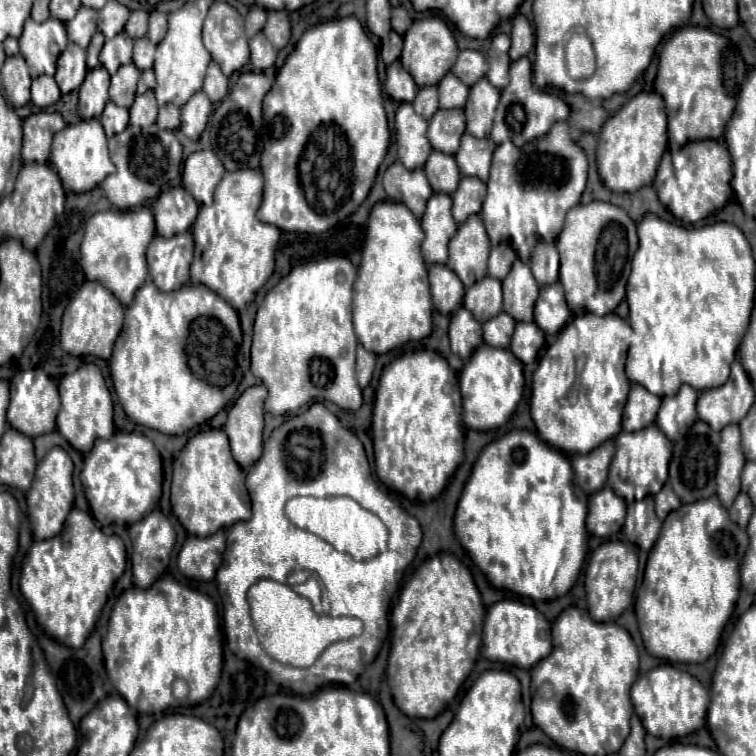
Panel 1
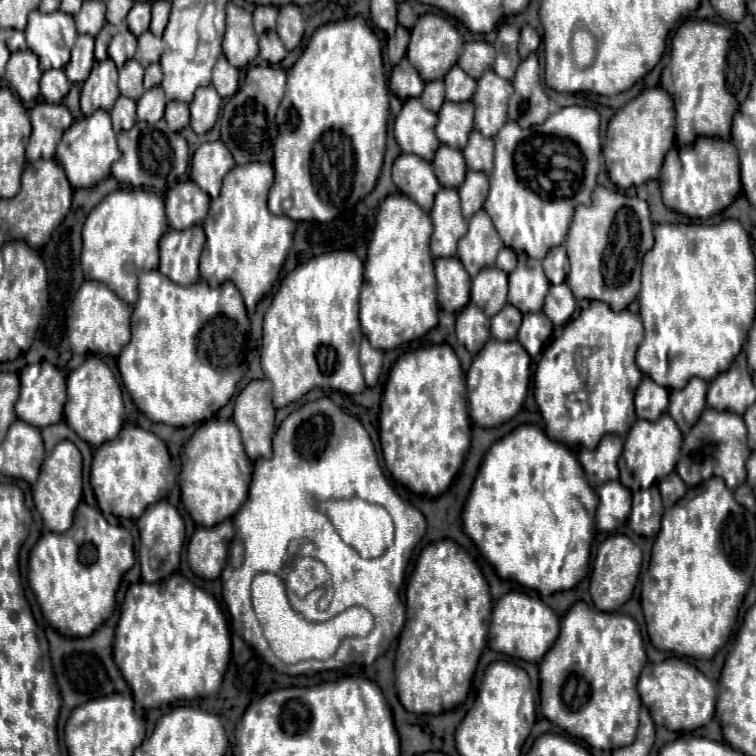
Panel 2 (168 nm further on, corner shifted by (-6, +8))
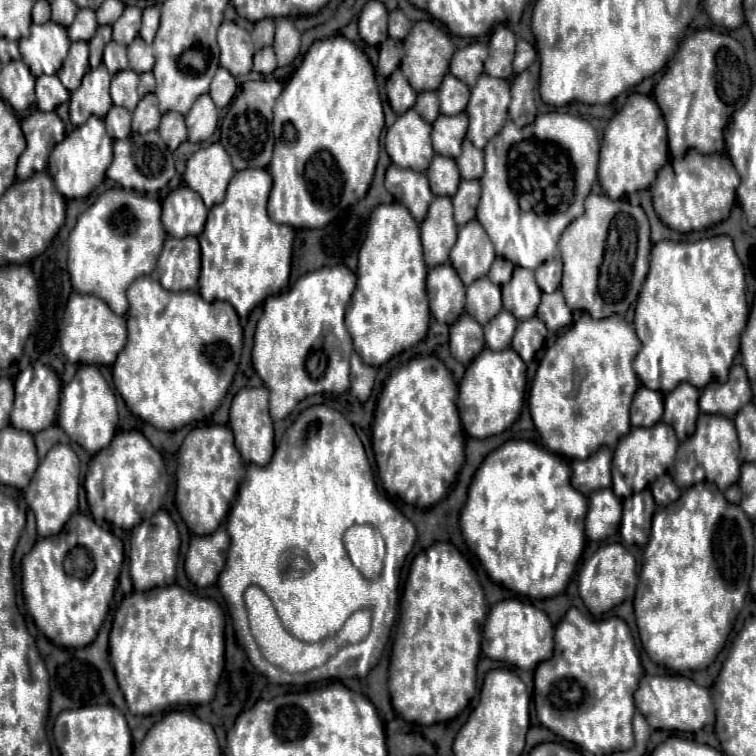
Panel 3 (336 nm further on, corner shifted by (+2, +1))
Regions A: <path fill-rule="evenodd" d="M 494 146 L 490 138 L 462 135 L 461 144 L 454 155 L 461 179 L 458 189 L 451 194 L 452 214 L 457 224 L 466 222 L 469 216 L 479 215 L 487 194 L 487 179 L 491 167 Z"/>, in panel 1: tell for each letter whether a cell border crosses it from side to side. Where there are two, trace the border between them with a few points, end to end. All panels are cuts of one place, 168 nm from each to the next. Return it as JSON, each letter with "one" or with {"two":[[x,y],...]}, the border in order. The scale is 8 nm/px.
{"A":{"two":[[461,177],[479,177],[486,183]]}}

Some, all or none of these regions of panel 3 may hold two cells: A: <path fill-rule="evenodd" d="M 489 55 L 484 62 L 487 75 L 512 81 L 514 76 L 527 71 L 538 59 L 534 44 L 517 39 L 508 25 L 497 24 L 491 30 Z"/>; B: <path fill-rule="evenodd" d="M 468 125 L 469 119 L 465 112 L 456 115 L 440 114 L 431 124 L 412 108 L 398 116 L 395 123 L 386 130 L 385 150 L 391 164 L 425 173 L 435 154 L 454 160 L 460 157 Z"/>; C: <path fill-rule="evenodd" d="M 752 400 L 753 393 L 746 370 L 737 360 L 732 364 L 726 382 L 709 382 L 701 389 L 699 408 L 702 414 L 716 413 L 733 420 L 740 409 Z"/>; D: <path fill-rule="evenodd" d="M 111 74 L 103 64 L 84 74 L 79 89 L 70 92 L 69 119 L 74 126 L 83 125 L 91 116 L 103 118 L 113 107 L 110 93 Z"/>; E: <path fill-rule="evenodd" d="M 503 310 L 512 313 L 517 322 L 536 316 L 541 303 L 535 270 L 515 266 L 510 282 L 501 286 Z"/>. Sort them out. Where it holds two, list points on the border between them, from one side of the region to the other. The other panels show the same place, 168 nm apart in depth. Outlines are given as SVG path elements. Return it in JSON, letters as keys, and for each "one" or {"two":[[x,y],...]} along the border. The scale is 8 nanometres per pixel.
{"A":{"two":[[518,39],[512,59],[513,76]]},"B":{"two":[[431,124],[430,138],[435,153]]},"C":"one","D":"one","E":"one"}

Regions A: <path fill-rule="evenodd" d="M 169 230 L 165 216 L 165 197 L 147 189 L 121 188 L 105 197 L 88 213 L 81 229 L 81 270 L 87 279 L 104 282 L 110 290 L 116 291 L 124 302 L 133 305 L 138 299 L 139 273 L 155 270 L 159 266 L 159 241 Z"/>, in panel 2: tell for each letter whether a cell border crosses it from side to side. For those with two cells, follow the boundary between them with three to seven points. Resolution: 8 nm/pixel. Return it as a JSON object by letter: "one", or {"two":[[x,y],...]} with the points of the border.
{"A":"one"}

